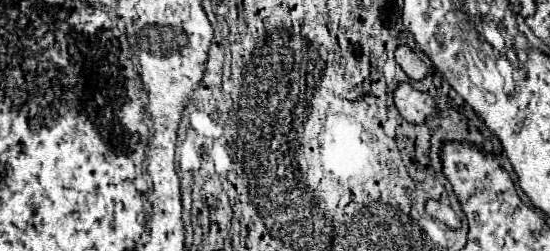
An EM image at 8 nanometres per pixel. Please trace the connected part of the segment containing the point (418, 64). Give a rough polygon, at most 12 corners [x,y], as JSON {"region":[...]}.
{"region":[[397,47],[395,59],[409,79],[427,75],[425,63],[407,47]]}

